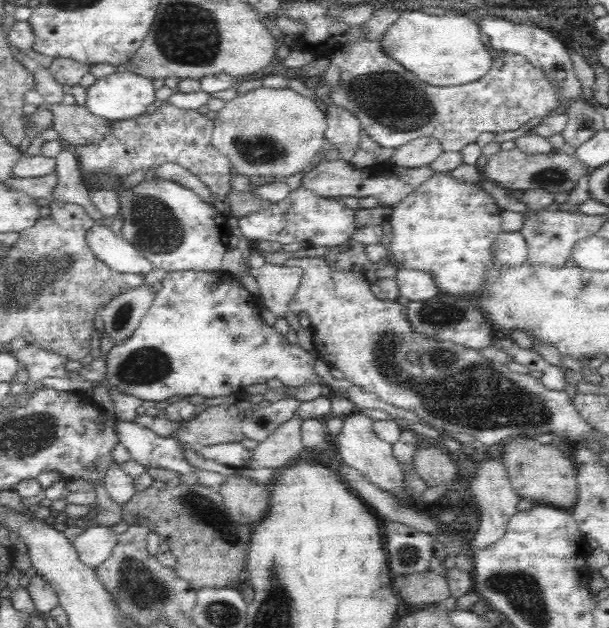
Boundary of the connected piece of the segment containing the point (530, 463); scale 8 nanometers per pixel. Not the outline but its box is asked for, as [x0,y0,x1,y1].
[503,437,577,511]

